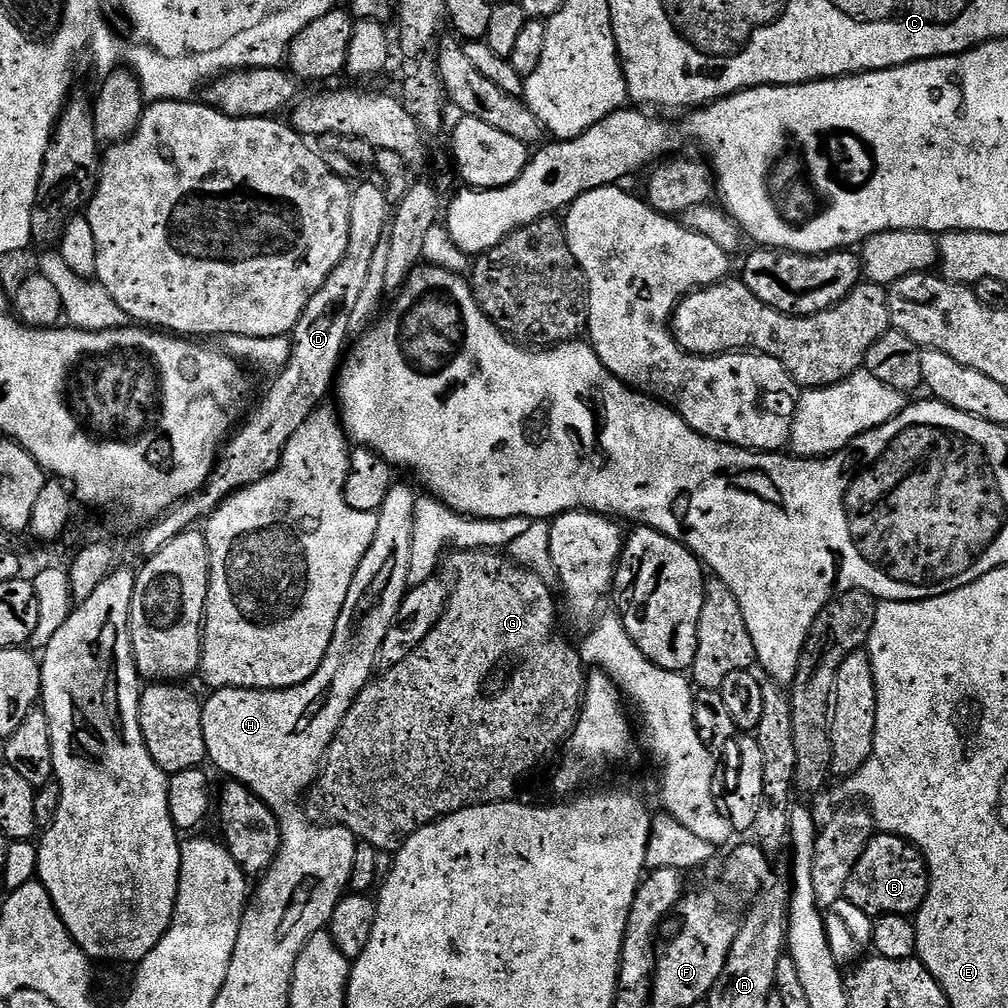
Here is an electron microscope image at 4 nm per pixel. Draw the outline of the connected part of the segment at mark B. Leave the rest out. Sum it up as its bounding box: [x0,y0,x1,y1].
[844,834,928,918]

